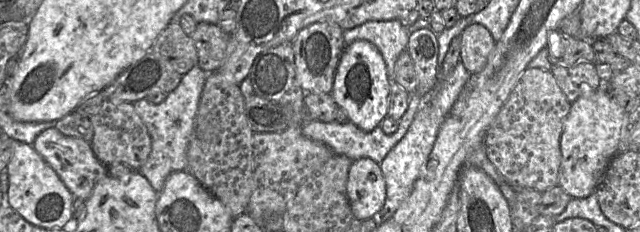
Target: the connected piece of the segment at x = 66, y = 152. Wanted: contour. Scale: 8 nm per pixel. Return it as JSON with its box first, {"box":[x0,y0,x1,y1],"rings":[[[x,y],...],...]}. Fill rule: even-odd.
{"box":[32,127,107,200],"rings":[[[55,127],[42,131],[32,144],[36,152],[52,167],[74,197],[87,200],[95,185],[107,176],[107,166],[95,156],[91,143],[62,134]]]}

